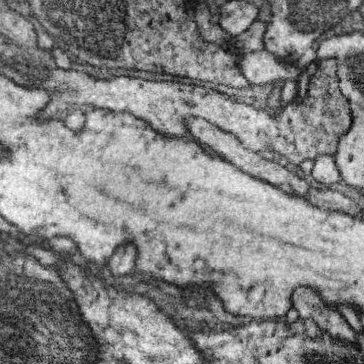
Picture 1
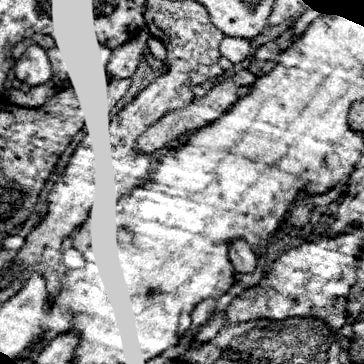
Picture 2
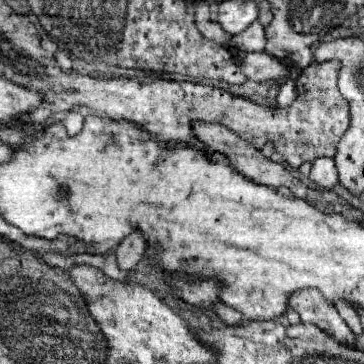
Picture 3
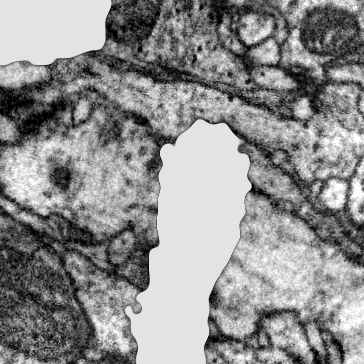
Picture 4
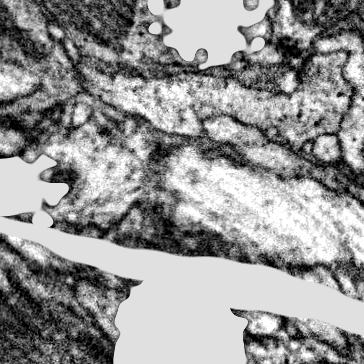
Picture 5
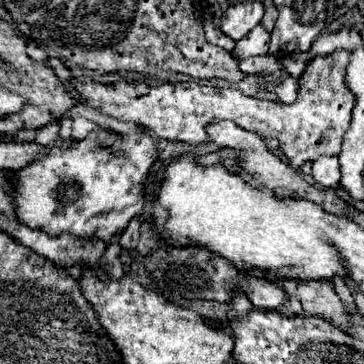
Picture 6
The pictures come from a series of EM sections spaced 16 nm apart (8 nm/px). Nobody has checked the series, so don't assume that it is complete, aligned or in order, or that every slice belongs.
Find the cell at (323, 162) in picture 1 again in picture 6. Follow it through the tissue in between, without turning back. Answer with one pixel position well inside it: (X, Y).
(327, 170)

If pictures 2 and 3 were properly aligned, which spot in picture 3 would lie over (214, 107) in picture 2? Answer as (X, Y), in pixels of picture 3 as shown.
(257, 171)

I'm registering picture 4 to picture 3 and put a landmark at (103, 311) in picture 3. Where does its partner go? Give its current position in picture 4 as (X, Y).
(87, 298)

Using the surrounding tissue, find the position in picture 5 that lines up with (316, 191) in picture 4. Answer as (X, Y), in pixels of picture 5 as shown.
(309, 151)

